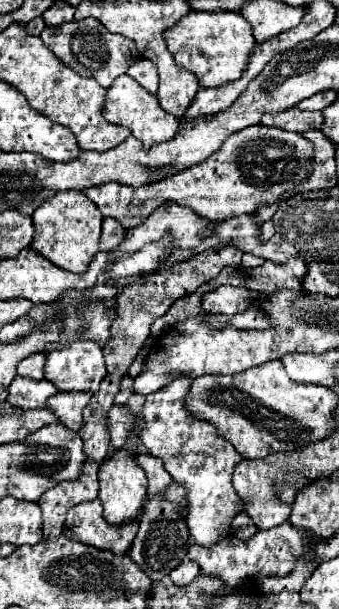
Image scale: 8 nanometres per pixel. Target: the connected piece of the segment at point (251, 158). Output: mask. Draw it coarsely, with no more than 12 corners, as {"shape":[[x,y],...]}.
{"shape":[[253,125],[163,181],[83,193],[125,229],[161,203],[229,219],[311,173],[299,133]]}

